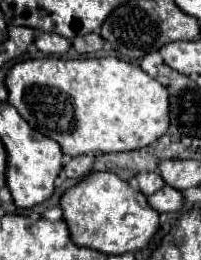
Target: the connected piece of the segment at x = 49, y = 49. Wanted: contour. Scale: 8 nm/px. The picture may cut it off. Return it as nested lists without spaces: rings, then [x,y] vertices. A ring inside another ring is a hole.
[[[41,32],[35,36],[33,44],[37,46],[37,50],[41,50],[43,54],[65,54],[71,48],[71,42],[55,32]]]

